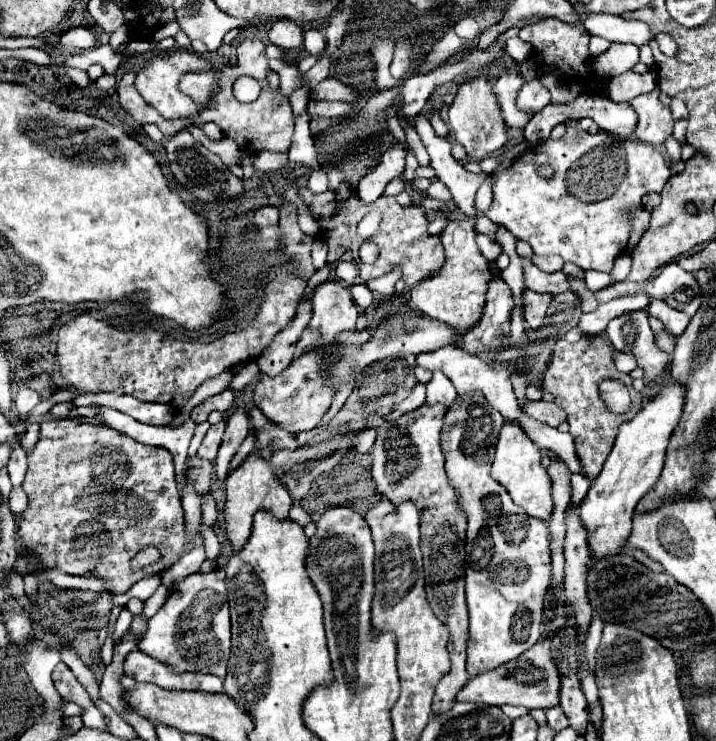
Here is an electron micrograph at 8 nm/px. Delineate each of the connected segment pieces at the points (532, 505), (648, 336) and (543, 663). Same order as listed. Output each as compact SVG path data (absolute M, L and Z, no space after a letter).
M504 423L498 445L496 445L496 459L492 463L492 477L506 487L510 493L512 501L520 505L530 517L550 521L550 515L554 511L554 501L552 501L552 483L546 473L546 469L540 465L542 453L540 449L528 439L528 435L512 423Z
M634 311L634 313L620 315L620 317L616 317L616 319L612 319L608 323L606 331L608 331L608 337L610 337L614 349L618 349L622 353L632 353L636 357L636 361L638 361L638 367L644 369L644 381L646 381L646 387L648 387L648 397L646 399L656 397L656 393L660 393L660 389L664 389L664 385L670 379L672 355L660 353L660 349L656 349L654 333L652 333L652 329L648 325L648 315L644 311Z
M548 641L536 643L518 659L500 665L498 669L472 677L458 693L458 701L488 703L488 705L522 705L526 709L550 709L560 703L560 671L550 655Z

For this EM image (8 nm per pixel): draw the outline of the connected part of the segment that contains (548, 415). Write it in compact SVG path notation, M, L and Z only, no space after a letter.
M528 401L528 405L524 407L524 413L528 413L530 417L534 417L550 427L558 427L560 423L566 421L564 409L560 409L556 403L546 403L546 401L538 401L538 403Z

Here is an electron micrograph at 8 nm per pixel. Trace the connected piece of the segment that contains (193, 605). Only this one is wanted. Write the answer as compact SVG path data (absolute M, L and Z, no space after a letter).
M212 571L210 577L202 573L194 573L182 579L176 585L180 589L174 589L166 605L148 621L146 633L138 643L138 649L158 661L164 661L166 665L172 665L176 673L210 673L210 675L224 677L228 655L230 655L230 609L228 609L228 591L224 579L226 575L220 571Z

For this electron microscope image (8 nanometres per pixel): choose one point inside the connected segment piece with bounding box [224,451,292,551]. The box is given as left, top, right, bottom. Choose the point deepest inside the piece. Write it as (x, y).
(253, 487)

